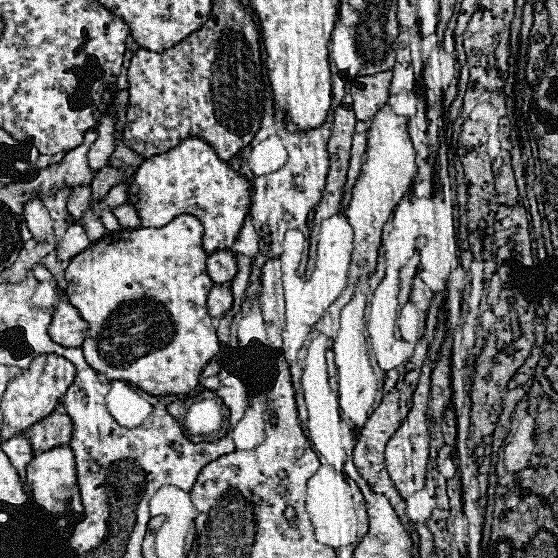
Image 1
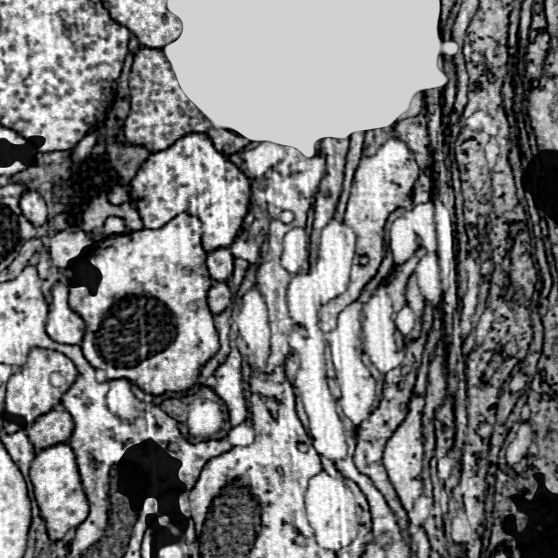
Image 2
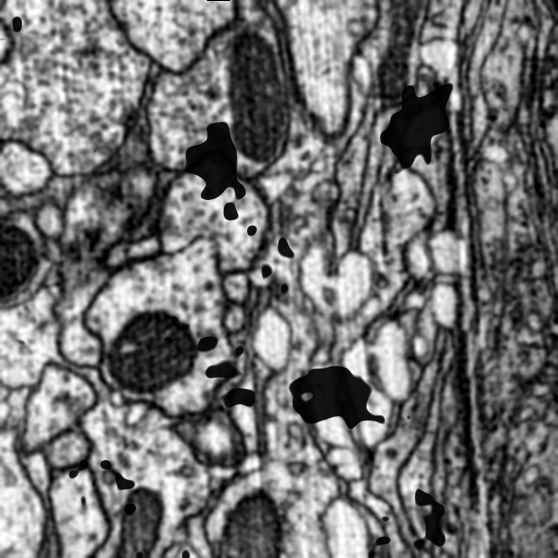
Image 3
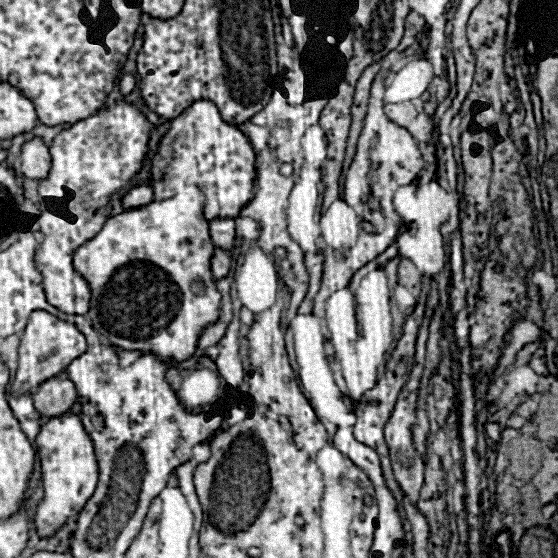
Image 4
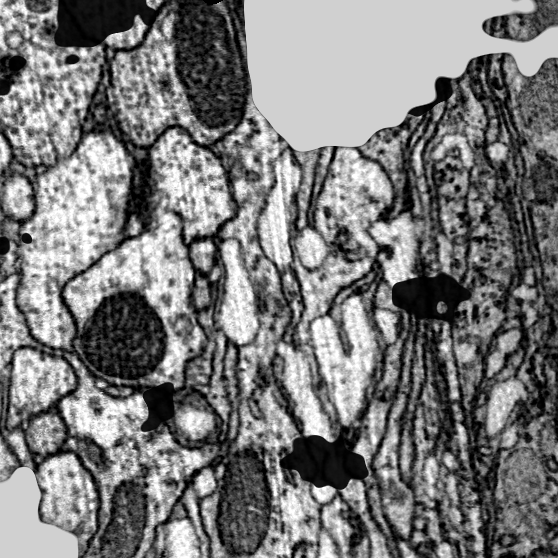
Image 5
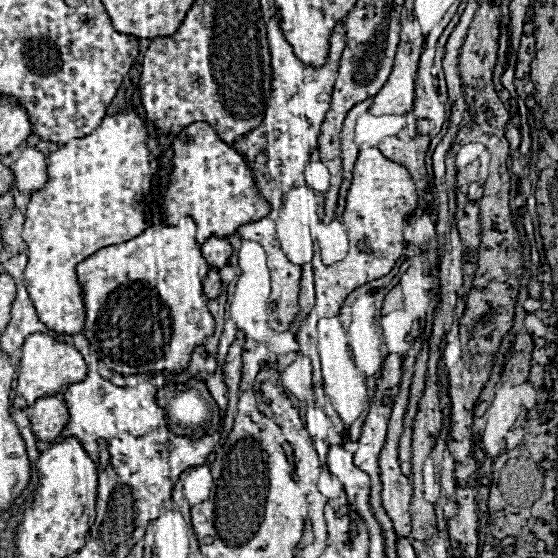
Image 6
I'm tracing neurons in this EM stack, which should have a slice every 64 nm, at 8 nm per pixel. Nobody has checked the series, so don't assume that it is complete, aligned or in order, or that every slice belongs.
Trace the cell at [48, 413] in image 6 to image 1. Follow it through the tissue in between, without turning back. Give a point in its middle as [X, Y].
[56, 430]

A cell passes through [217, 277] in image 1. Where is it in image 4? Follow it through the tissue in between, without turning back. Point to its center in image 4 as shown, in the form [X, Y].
[222, 230]

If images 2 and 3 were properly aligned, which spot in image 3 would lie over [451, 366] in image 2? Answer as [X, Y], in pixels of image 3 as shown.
[468, 392]

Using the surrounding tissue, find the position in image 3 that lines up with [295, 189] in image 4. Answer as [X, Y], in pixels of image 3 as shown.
[308, 240]

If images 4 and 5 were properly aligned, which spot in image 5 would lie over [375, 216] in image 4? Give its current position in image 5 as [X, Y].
[346, 244]

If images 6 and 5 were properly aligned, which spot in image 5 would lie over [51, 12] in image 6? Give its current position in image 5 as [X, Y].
[18, 21]

